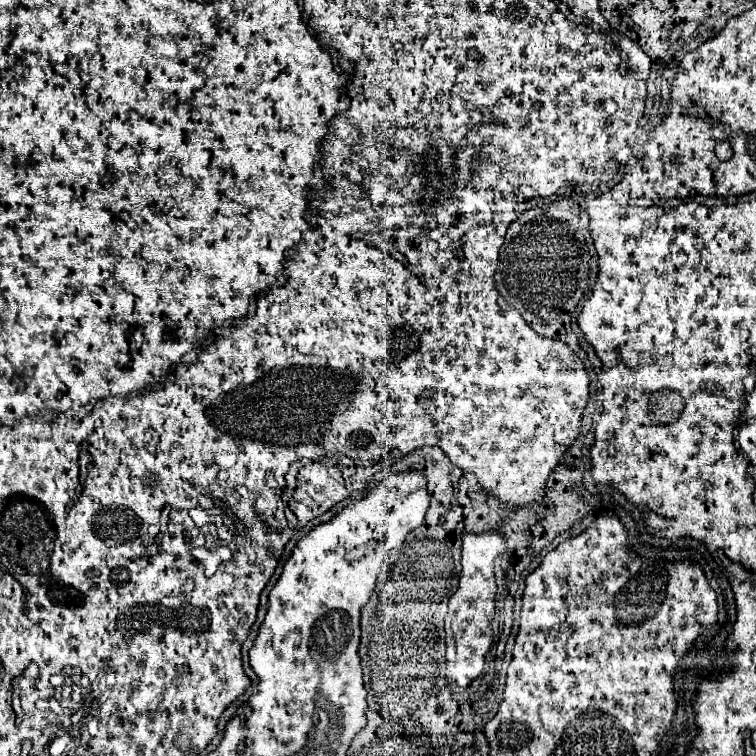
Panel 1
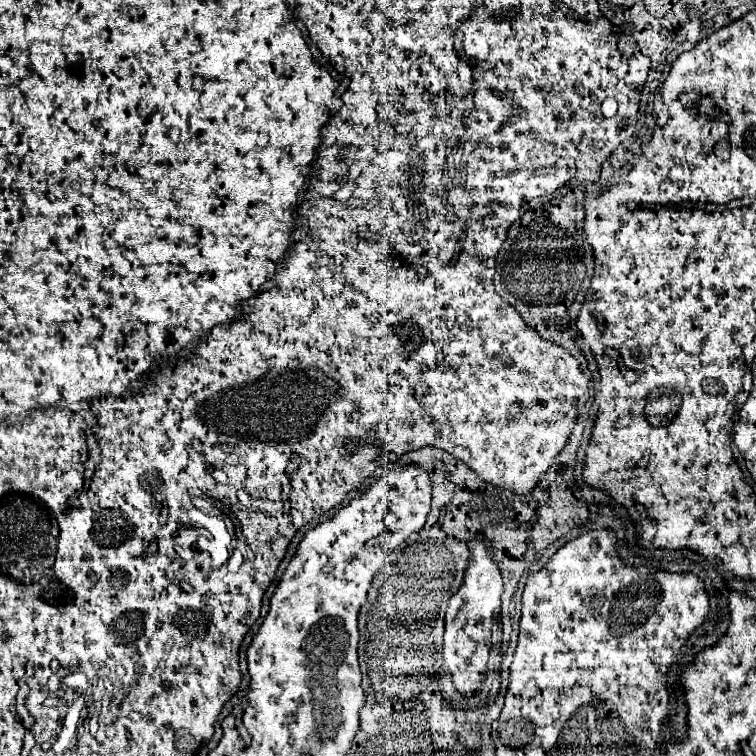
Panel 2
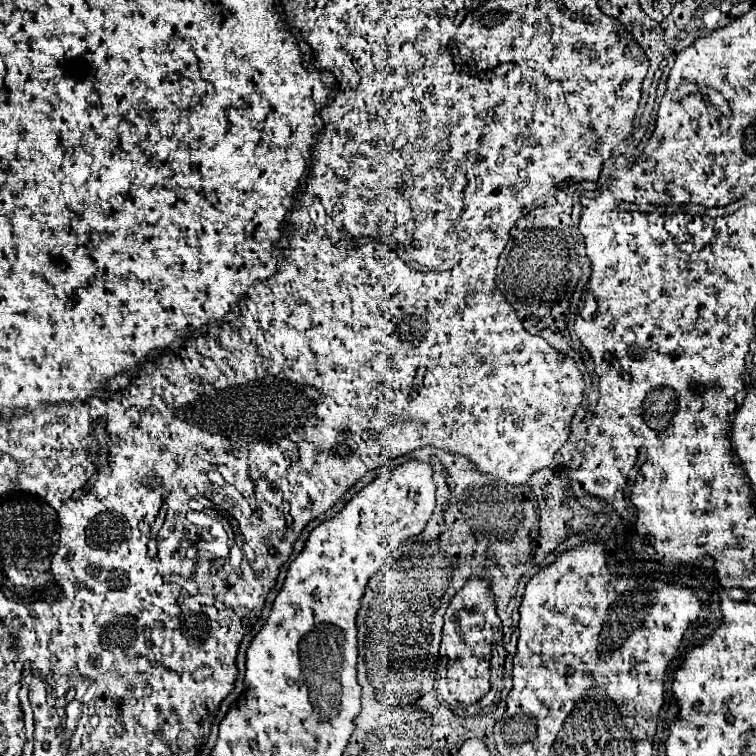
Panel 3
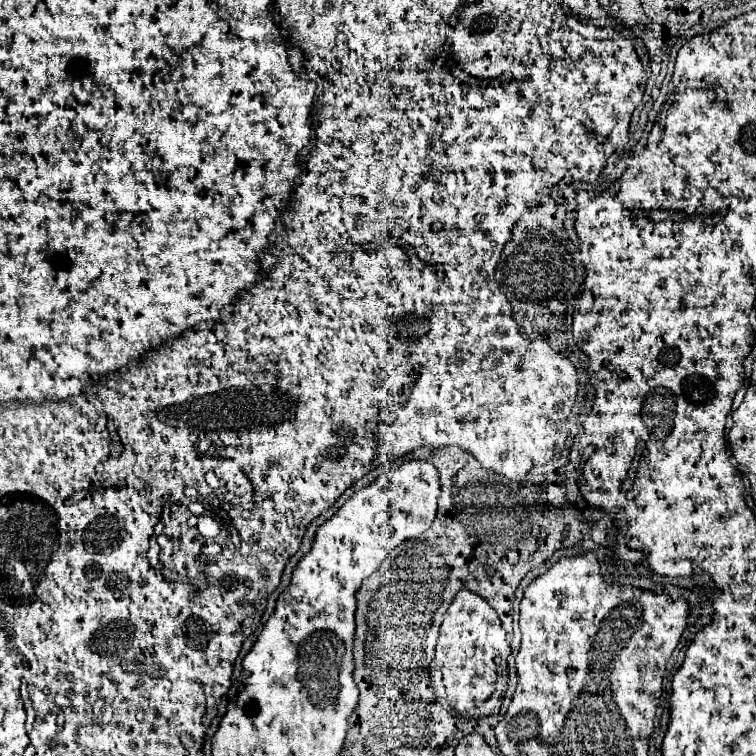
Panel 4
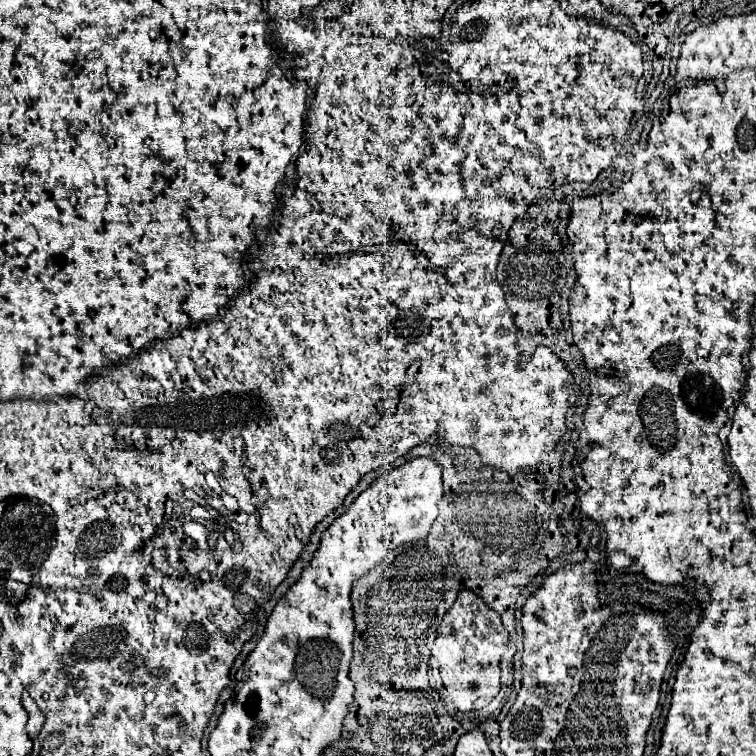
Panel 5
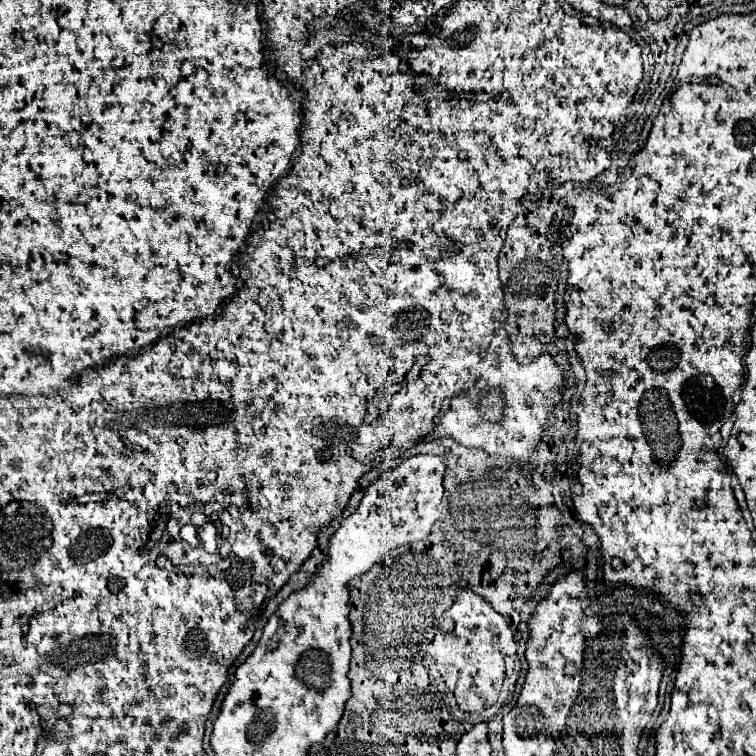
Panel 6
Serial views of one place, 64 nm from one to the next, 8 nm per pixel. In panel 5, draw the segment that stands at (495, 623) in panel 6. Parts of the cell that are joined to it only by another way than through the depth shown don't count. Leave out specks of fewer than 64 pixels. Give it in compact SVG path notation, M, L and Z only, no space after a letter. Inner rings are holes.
M460 592L452 608L438 626L438 638L432 644L432 656L440 662L440 674L450 678L448 694L460 712L484 708L500 690L500 658L510 644L500 616L472 592Z

